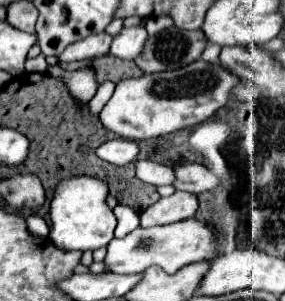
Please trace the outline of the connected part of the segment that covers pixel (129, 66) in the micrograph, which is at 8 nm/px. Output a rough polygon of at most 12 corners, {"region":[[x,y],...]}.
{"region":[[104,55],[90,63],[98,83],[142,75],[134,61]]}

